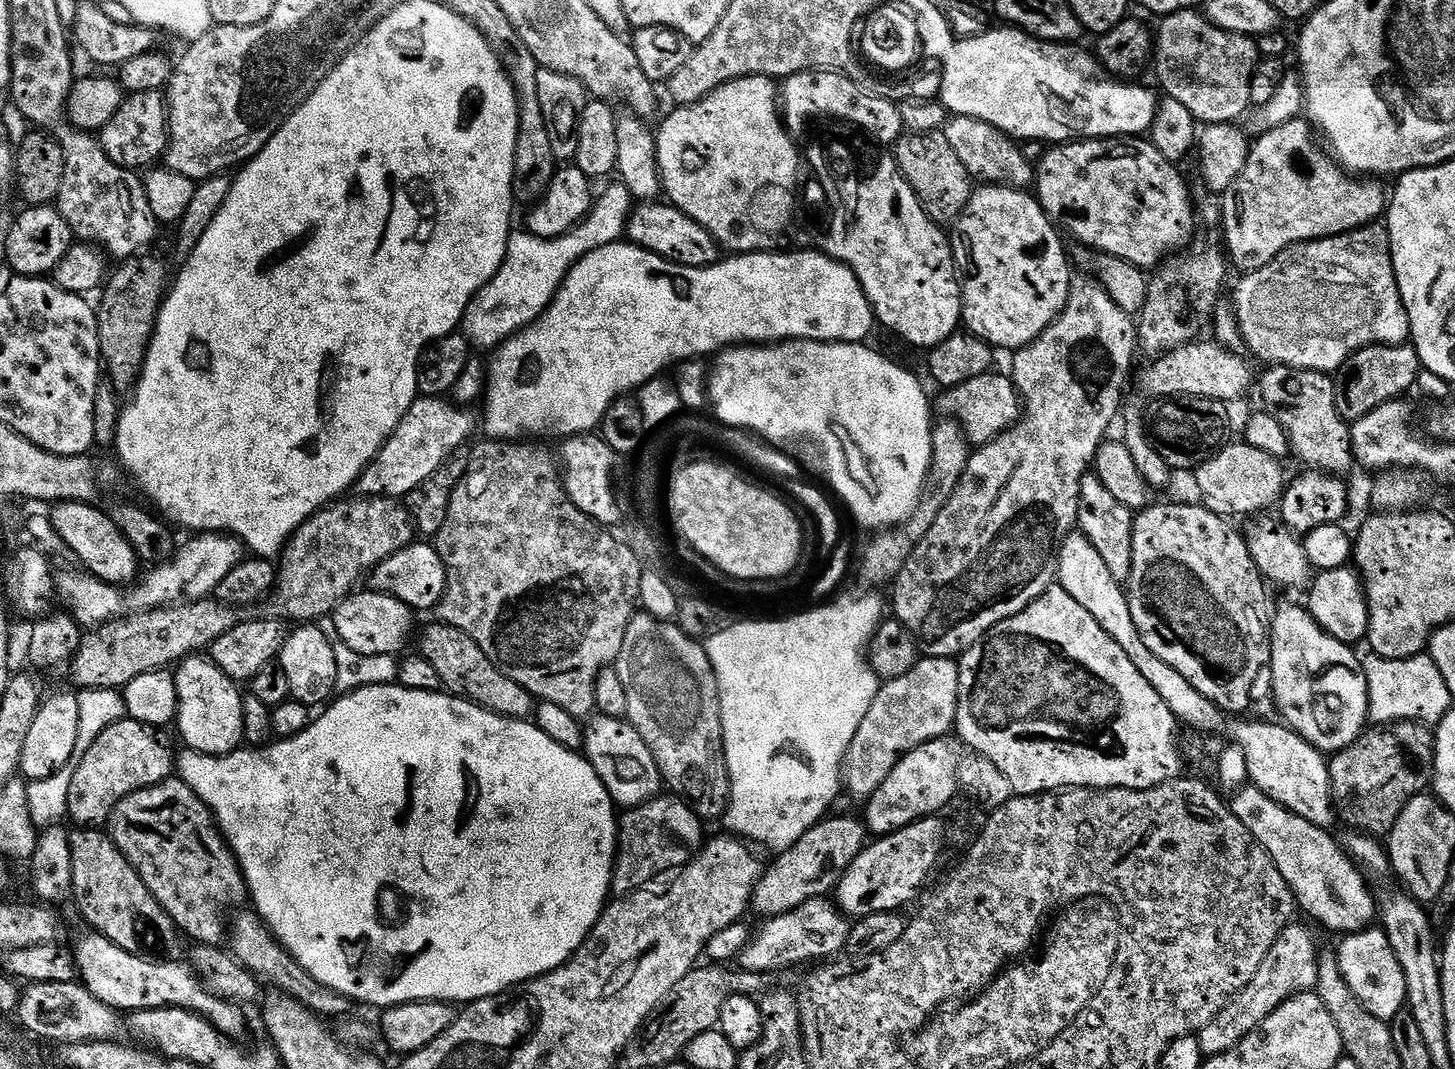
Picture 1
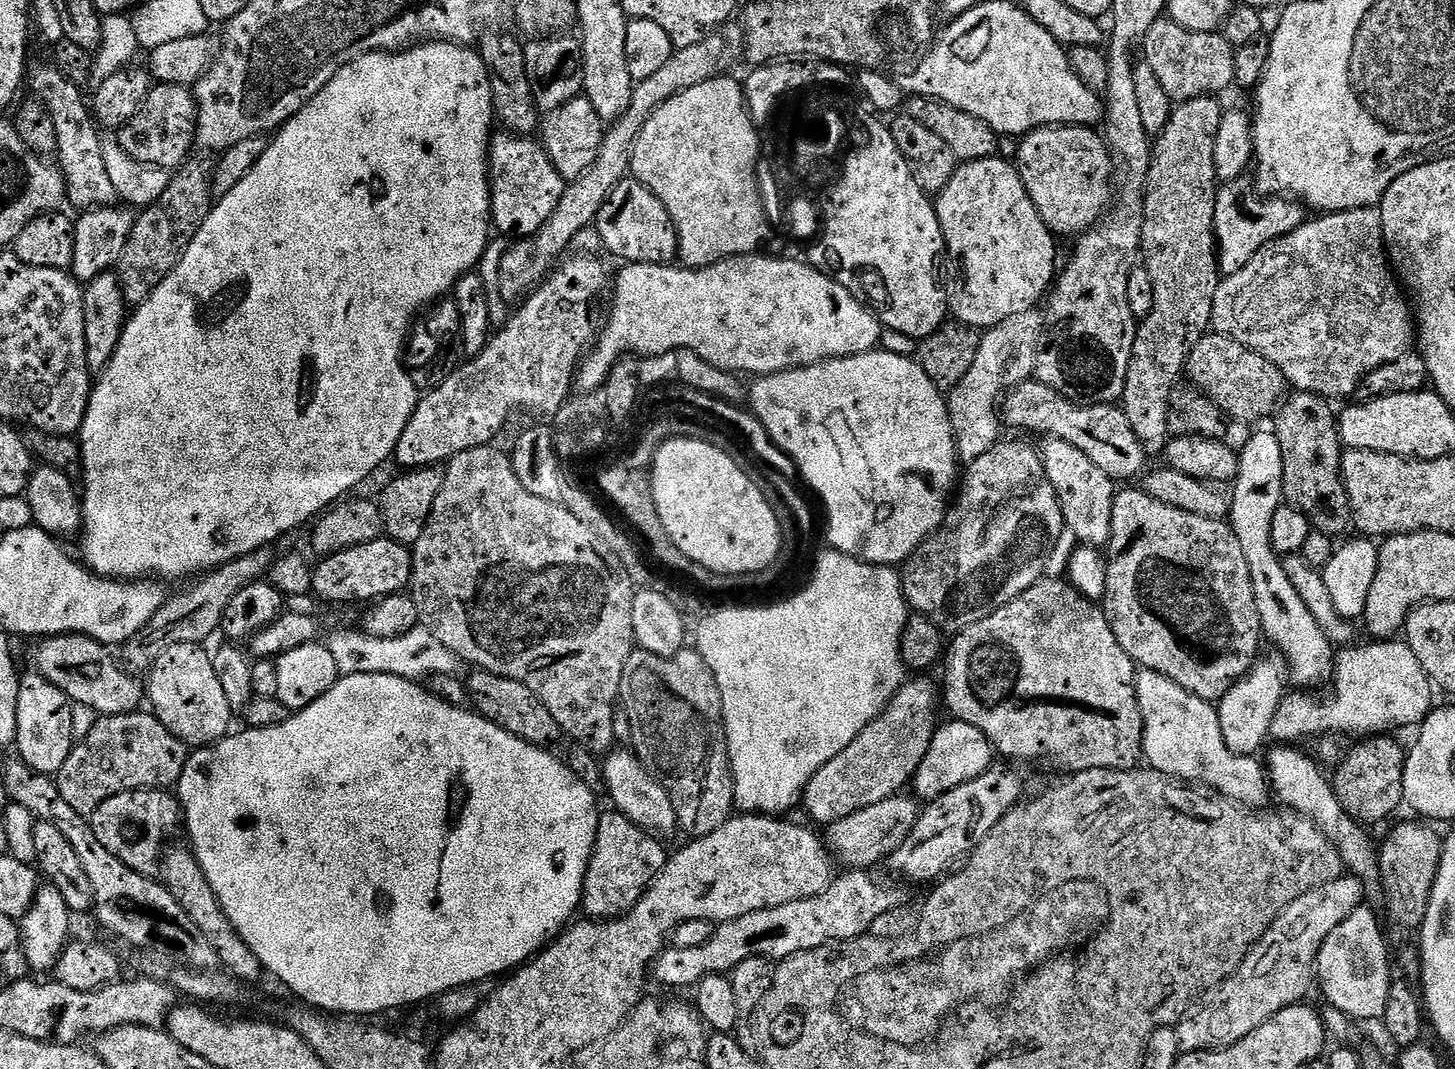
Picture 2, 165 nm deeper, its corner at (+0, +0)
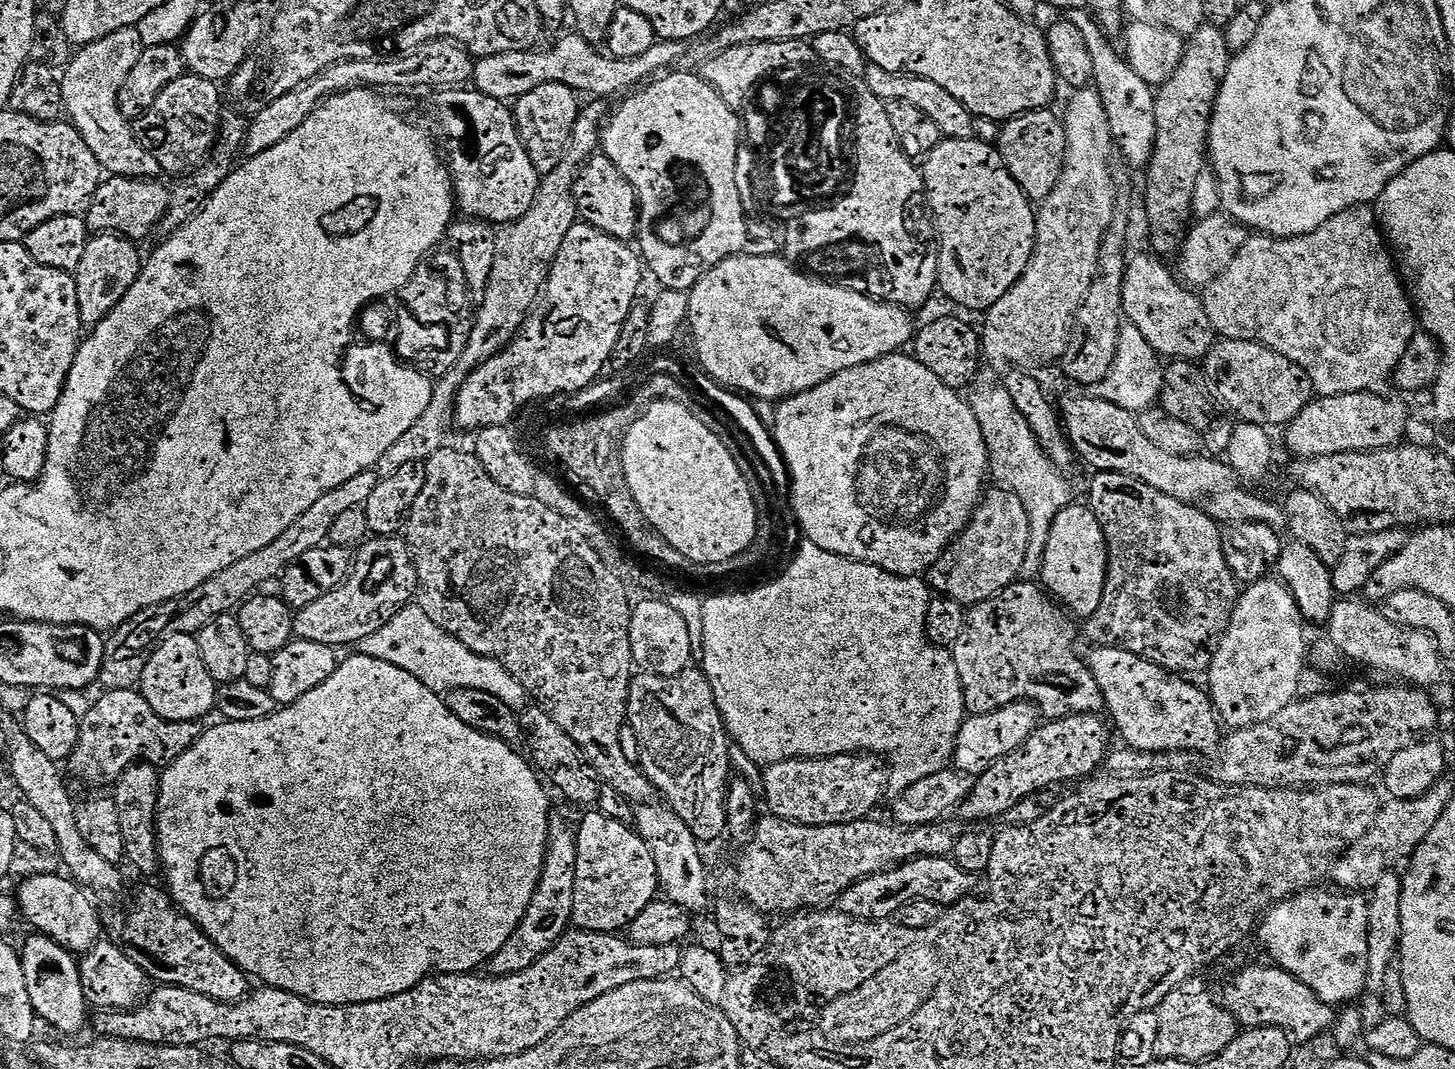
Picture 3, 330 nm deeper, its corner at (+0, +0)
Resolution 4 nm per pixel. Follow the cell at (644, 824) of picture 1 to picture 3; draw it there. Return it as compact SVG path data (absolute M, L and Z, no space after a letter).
M600 810L585 811L584 821L581 819L576 829L576 877L572 924L577 929L616 934L621 931L619 928L627 929L638 914L657 899L661 891L660 879L654 866L654 858L650 858L650 850L646 850L646 842L642 842L635 827L628 825L627 828L622 821L615 820L612 816L603 816L596 811Z

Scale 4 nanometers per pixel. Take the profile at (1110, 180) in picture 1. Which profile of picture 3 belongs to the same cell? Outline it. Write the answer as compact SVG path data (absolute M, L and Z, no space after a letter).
M1052 110L1023 112L1003 125L998 139L1000 157L1010 170L1014 182L1033 202L1042 202L1054 190L1064 169L1064 155L1068 149L1063 119Z

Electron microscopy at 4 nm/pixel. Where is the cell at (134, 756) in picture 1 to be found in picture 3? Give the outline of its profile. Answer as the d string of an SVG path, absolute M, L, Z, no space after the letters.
M127 688L126 690L105 691L101 700L93 703L90 714L86 714L80 721L80 733L78 742L74 746L71 756L66 761L69 773L73 772L84 784L108 784L115 785L117 778L132 764L154 764L167 766L173 764L179 756L204 733L205 725L198 720L187 720L186 722L174 722L162 718L152 709L150 702L138 690Z

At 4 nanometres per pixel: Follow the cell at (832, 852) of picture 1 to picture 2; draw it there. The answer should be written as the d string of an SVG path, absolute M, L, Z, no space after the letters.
M897 794L882 802L874 802L874 806L866 806L866 810L858 810L858 814L850 814L850 818L831 824L829 832L832 833L826 836L826 844L838 857L839 863L841 860L845 864L845 869L872 870L875 864L883 860L885 863L908 841L908 835L920 823L922 811L921 805L909 796Z

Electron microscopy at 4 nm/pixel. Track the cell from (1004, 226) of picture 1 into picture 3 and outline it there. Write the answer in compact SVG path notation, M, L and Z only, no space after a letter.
M973 138L970 140L949 140L941 139L938 146L934 146L934 150L923 161L922 175L924 177L924 190L926 193L926 203L930 209L930 215L936 226L936 234L940 245L940 279L938 281L939 291L945 292L954 303L960 308L969 308L972 312L983 314L989 308L994 306L994 302L998 302L998 298L1002 298L1013 286L1020 281L1022 274L1026 270L1032 255L1034 254L1034 246L1036 245L1036 212L1034 211L1033 201L1029 200L1026 193L1018 186L1018 182L1014 182L1014 178L1010 174L1008 167L1004 165L1004 159L1000 157L999 147L995 143L987 144L981 138Z

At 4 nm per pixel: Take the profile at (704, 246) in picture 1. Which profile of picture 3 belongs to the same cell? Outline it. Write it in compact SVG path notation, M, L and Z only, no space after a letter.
M603 154L591 156L587 164L580 169L574 182L572 197L576 203L576 215L583 223L602 230L602 234L610 234L610 238L628 242L637 235L640 227L640 205L636 202L636 191L630 182Z

